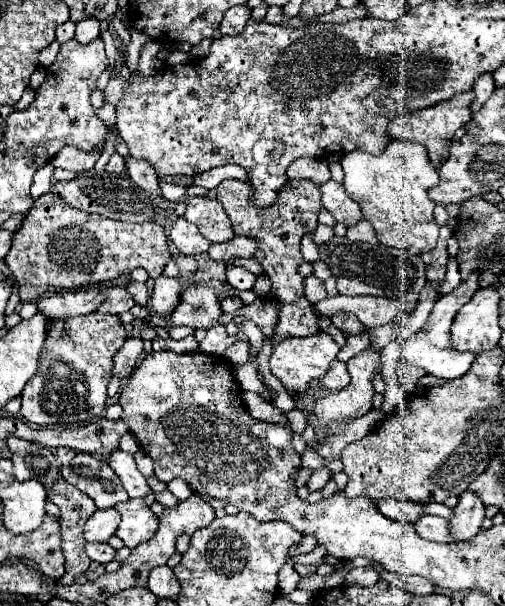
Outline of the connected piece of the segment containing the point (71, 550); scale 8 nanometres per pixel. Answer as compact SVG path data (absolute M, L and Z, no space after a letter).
M59 480L51 486L49 502L61 510L61 548L65 556L65 576L59 580L59 584L73 584L75 576L83 574L91 562L85 554L83 524L97 508L87 494L65 480Z

